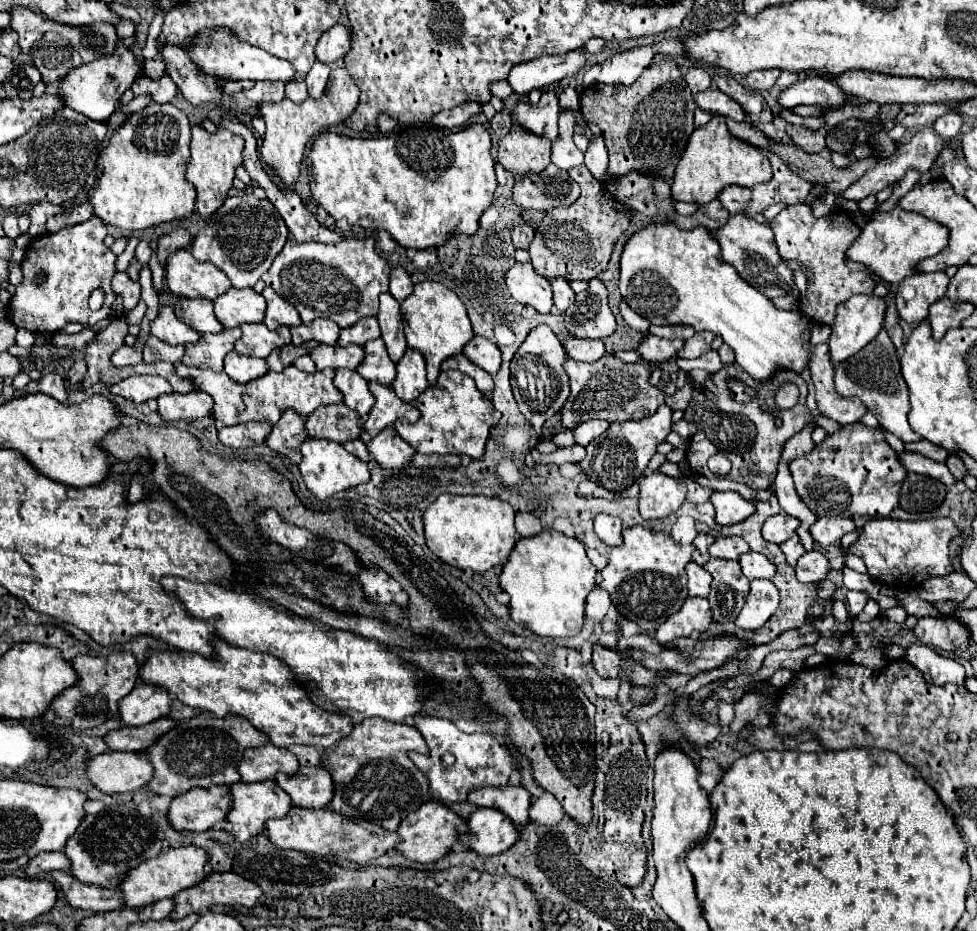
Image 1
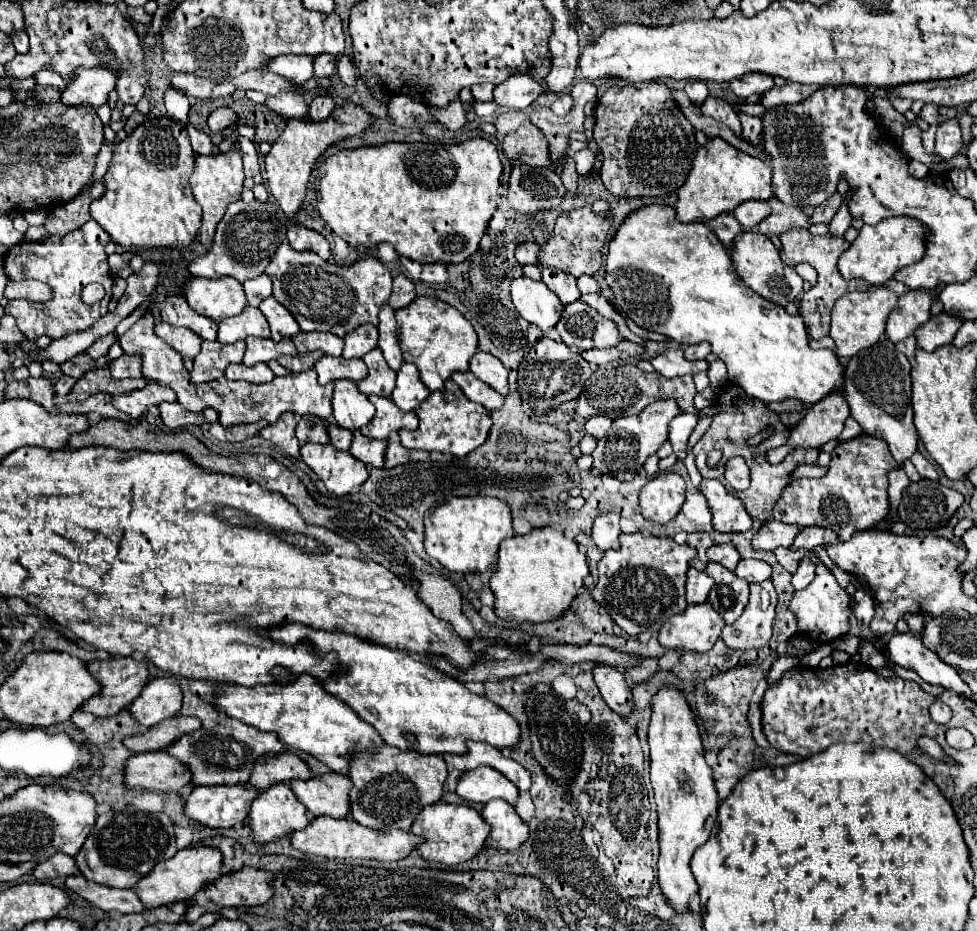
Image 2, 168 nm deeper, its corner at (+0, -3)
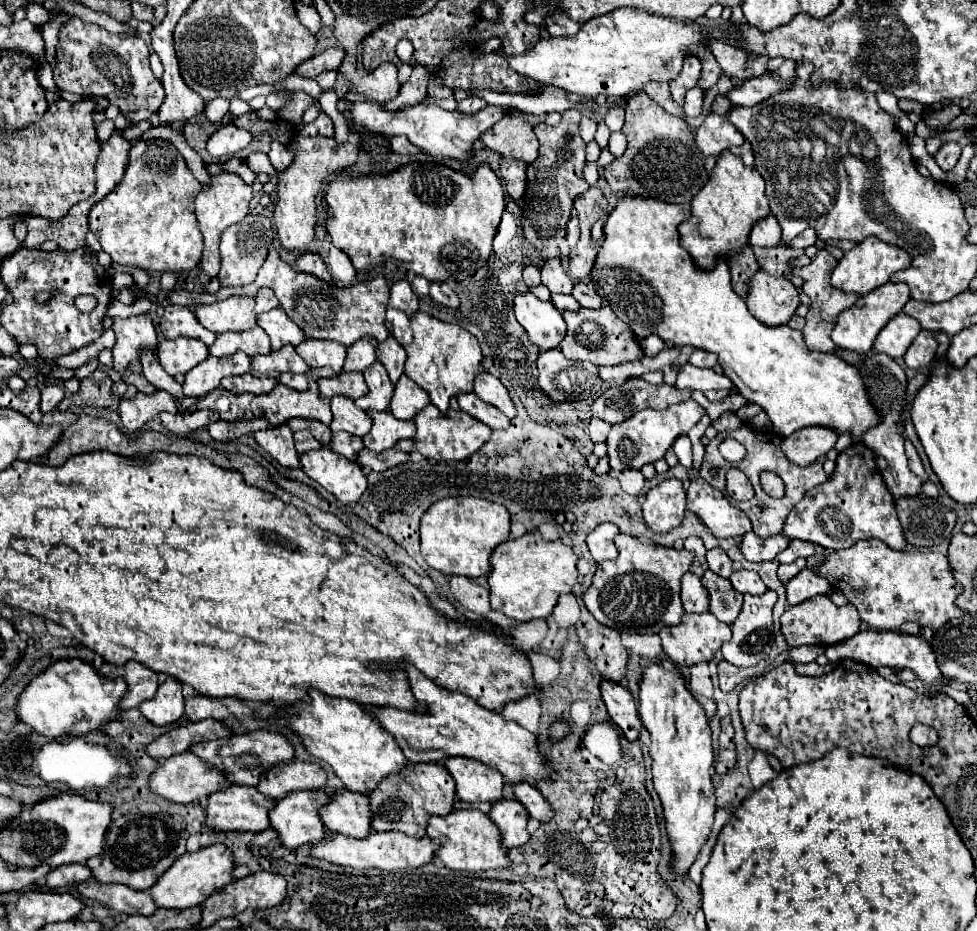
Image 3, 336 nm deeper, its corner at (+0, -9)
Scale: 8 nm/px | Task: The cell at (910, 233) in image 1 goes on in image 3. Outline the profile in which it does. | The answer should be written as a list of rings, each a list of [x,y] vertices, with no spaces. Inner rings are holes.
[[[869,236],[861,244],[857,244],[853,250],[845,252],[845,256],[839,260],[837,268],[831,274],[831,284],[839,290],[845,290],[845,292],[867,294],[867,292],[887,284],[891,274],[895,274],[899,270],[905,270],[909,266],[911,266],[911,256],[903,248],[893,246],[893,244],[885,244],[883,240],[879,240],[875,236]]]

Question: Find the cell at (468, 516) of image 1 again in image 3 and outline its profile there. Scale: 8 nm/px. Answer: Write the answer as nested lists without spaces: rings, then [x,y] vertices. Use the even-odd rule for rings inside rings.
[[[449,498],[439,500],[421,518],[421,556],[423,560],[447,574],[479,578],[489,574],[493,550],[509,540],[509,512],[505,506],[483,498]]]

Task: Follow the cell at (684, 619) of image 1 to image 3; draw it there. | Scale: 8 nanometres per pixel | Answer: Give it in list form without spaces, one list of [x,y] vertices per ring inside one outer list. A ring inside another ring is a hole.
[[[711,612],[685,614],[677,626],[665,626],[659,636],[663,640],[665,654],[683,666],[693,666],[703,660],[711,660],[713,652],[729,640],[731,628],[719,622]]]

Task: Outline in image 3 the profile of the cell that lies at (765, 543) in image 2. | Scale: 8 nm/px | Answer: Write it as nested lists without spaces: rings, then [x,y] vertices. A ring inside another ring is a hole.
[[[749,532],[743,536],[741,552],[749,562],[767,562],[767,560],[775,560],[775,556],[781,550],[785,550],[787,544],[789,544],[789,538],[783,534],[759,538],[755,532]]]

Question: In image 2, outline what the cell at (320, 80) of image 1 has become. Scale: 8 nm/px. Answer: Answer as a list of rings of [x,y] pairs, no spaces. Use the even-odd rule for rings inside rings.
[[[319,96],[313,100],[313,104],[309,106],[309,114],[313,118],[313,122],[323,122],[325,118],[329,118],[329,114],[335,110],[335,102],[329,96]]]

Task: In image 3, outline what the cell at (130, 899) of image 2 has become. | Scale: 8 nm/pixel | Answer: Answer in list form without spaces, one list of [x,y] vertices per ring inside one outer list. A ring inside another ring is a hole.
[[[93,878],[77,884],[77,892],[93,902],[99,902],[111,910],[123,914],[153,914],[157,908],[147,892],[131,890],[123,884],[99,884]]]

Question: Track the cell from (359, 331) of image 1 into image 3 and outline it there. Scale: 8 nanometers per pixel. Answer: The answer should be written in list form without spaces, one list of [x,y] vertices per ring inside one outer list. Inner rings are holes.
[[[369,336],[359,338],[347,348],[347,358],[345,358],[345,372],[363,372],[369,364],[375,362],[375,340]]]

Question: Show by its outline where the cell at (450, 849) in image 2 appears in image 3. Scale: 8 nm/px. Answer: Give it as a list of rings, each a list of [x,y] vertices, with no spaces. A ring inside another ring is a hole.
[[[453,810],[447,816],[431,816],[427,826],[427,836],[437,838],[441,848],[435,856],[449,868],[449,870],[489,870],[489,868],[503,868],[509,866],[507,852],[501,848],[501,838],[497,826],[489,820],[487,814],[479,810]]]

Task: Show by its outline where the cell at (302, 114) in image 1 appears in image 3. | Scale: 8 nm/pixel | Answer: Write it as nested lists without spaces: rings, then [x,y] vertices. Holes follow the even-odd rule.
[[[295,136],[289,144],[293,150],[293,162],[285,170],[277,170],[277,198],[275,198],[275,226],[281,244],[289,250],[305,248],[313,238],[315,228],[315,194],[327,182],[327,178],[351,166],[355,162],[355,144],[339,144],[335,138],[325,136]]]

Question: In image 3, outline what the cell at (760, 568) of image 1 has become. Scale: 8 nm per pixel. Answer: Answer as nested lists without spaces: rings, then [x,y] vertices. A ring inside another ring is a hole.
[[[737,570],[731,574],[731,584],[737,592],[743,592],[743,594],[763,594],[767,588],[763,584],[763,580],[757,576],[757,572],[753,570]]]

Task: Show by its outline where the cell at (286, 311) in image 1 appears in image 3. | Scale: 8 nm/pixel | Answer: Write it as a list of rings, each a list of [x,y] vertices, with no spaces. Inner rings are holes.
[[[273,308],[259,314],[257,324],[269,334],[273,350],[281,350],[285,344],[297,346],[301,340],[305,340],[305,334],[301,332],[301,328],[297,328],[297,324],[293,324],[285,316],[285,312],[281,312],[281,308]]]

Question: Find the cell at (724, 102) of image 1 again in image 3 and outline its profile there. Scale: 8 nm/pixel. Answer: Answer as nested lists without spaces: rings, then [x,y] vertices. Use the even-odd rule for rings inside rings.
[[[715,112],[707,114],[703,124],[697,128],[697,148],[703,154],[719,156],[723,150],[731,146],[741,146],[743,144],[743,134],[729,122],[727,116],[719,116]]]

